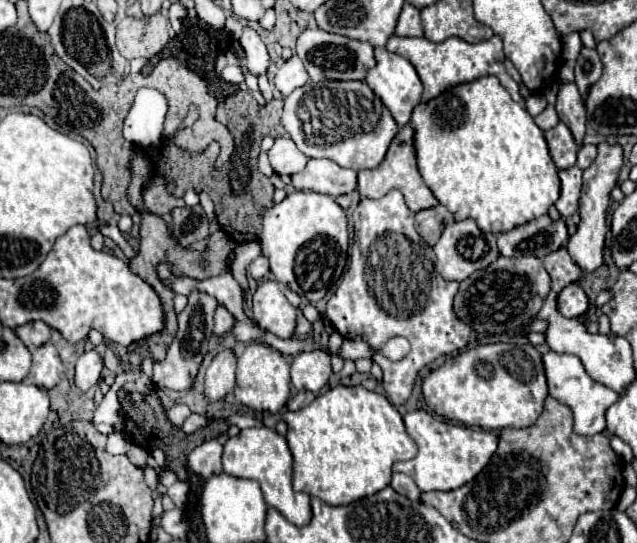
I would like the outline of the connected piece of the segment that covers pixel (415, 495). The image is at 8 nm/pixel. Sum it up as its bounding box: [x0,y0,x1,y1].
[390,473,420,501]

